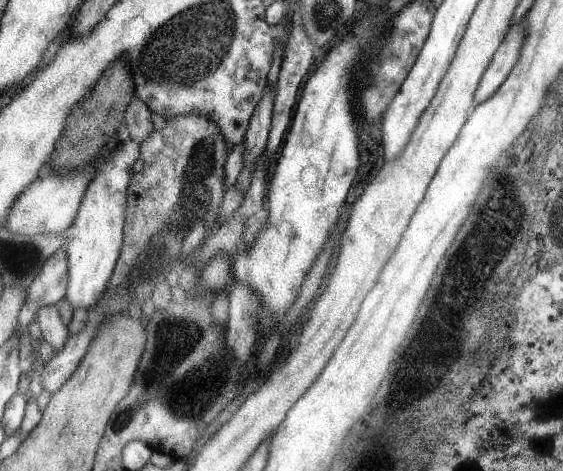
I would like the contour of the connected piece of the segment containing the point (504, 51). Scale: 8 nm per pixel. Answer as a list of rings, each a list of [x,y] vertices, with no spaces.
[[[523,17],[520,22],[512,24],[506,40],[499,46],[491,65],[487,67],[487,73],[483,75],[479,89],[475,93],[478,104],[484,102],[486,98],[490,98],[502,86],[502,82],[508,78],[510,70],[516,66],[516,62],[520,58],[520,50],[524,46],[524,38],[526,38],[526,26],[524,26]]]

